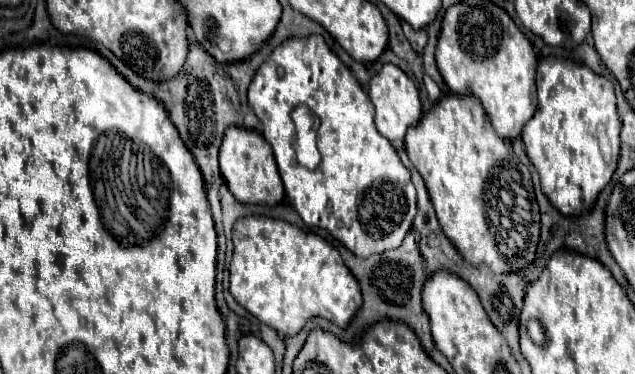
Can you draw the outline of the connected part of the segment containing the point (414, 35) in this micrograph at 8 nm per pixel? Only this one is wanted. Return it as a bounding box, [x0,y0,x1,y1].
[402,22,428,56]

